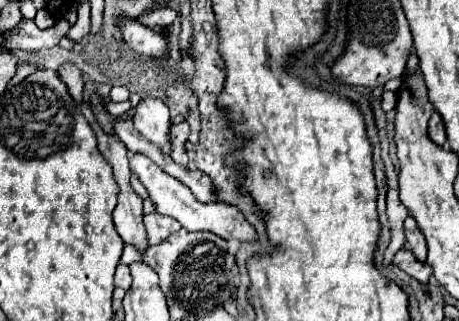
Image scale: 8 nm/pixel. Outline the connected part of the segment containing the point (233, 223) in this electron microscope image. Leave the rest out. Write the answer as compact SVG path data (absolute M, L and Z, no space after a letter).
M133 155L131 161L131 171L139 175L139 181L147 187L149 191L149 199L157 205L157 213L161 215L169 215L173 219L177 219L185 229L189 231L209 231L215 233L223 239L239 239L239 241L255 241L255 229L245 221L245 217L241 215L241 211L233 205L225 205L225 203L201 203L193 197L193 193L179 183L177 179L173 179L171 175L163 173L151 159L147 159L145 155Z

